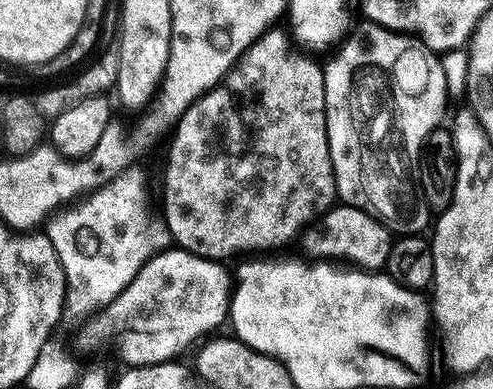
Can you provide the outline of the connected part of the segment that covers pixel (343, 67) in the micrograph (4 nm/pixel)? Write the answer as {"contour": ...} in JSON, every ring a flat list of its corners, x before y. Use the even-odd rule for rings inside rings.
{"contour":[[367,19,361,22,335,50,336,57,323,66,326,135,336,195,343,204,358,207,382,221,393,234,420,235,430,225,430,206,422,188,422,154,428,136,441,128,440,120,448,105,448,77,440,62,443,60,411,33,396,33]]}

